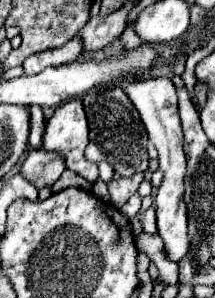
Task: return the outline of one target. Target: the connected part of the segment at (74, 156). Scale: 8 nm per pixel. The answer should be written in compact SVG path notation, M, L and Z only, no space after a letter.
M80 100L66 102L58 106L54 116L48 120L42 146L50 150L58 150L64 158L68 158L68 168L86 178L88 182L96 182L98 164L88 162L84 150L88 146L88 120Z

